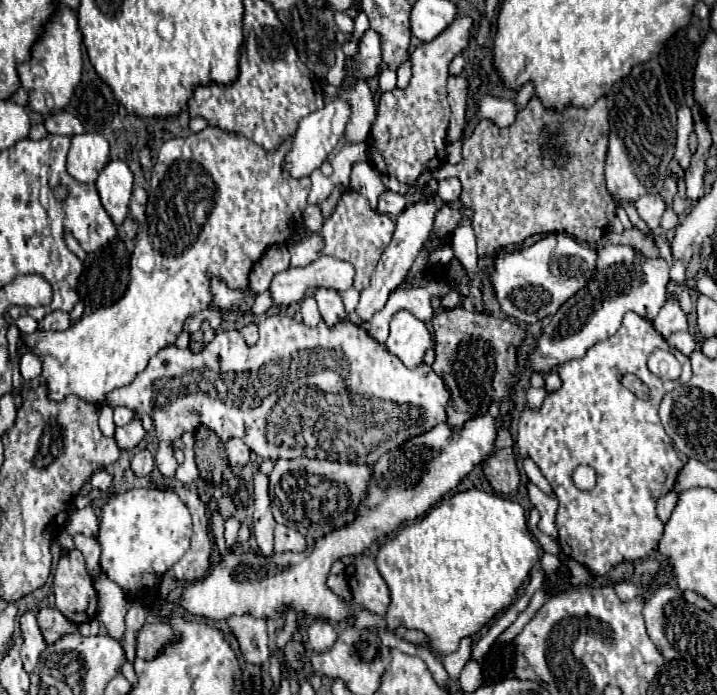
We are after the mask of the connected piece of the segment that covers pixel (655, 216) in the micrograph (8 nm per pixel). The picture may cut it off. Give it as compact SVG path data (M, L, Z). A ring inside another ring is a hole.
M647 194L647 196L641 196L639 200L635 200L635 208L637 208L637 214L647 222L647 226L657 232L659 230L659 218L665 210L665 202L661 200L659 194Z

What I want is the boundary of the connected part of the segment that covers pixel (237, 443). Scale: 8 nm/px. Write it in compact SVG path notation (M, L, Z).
M239 438L227 440L225 442L225 452L227 452L229 464L239 464L239 466L245 466L249 462L249 454L251 454L251 450Z

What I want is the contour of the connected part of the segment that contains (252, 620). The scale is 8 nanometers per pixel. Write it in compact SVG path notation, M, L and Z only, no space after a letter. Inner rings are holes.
M243 614L231 616L227 622L247 662L261 666L263 662L269 660L271 652L268 646L267 620Z

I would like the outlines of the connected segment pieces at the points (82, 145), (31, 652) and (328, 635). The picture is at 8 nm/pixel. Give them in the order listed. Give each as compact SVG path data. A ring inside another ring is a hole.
M79 134L71 138L67 172L79 182L95 182L109 162L109 142L101 134Z
M25 612L25 614L19 618L19 624L21 624L21 638L23 638L21 660L23 660L25 670L31 674L33 668L37 666L37 662L39 662L41 652L47 648L47 644L45 644L45 640L43 640L43 634L39 632L35 614Z
M317 618L317 620L313 620L313 622L309 624L309 628L307 628L305 648L307 648L309 652L313 652L313 650L325 652L325 650L329 650L329 648L335 644L335 638L337 638L337 632L335 632L333 624L327 622L327 620ZM325 644L329 644L329 646L325 646Z

